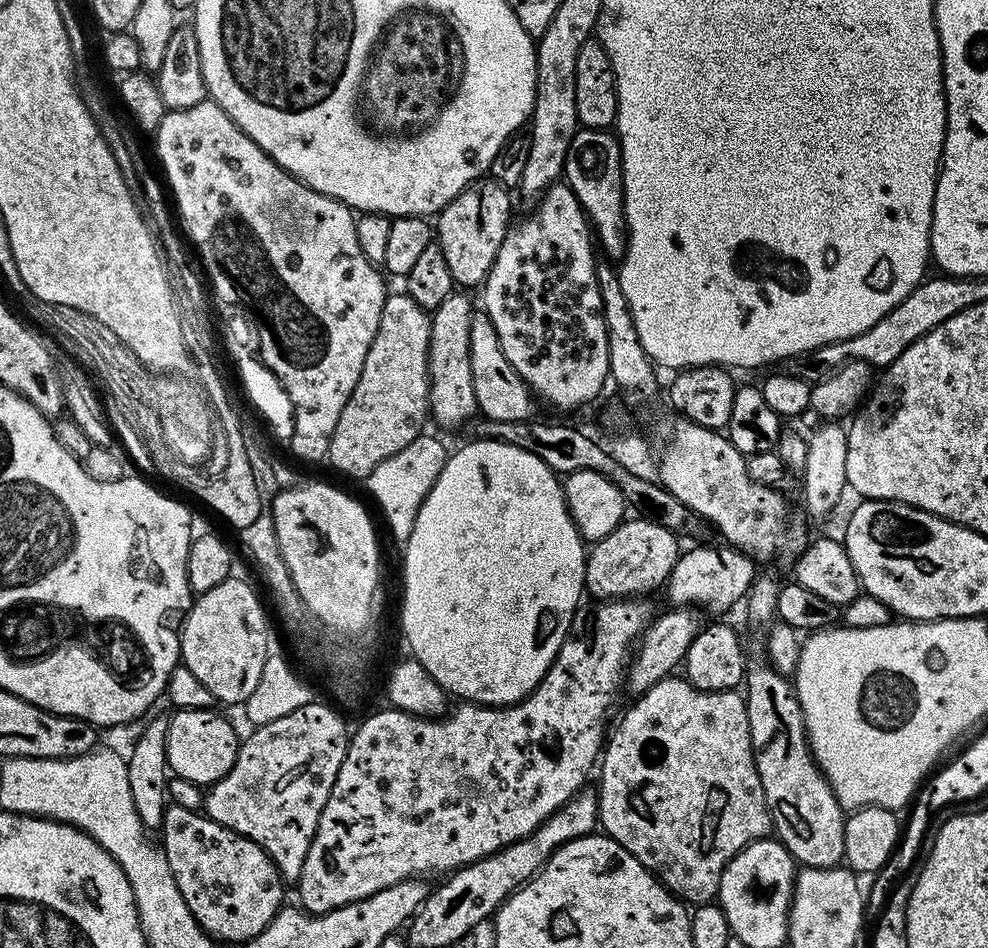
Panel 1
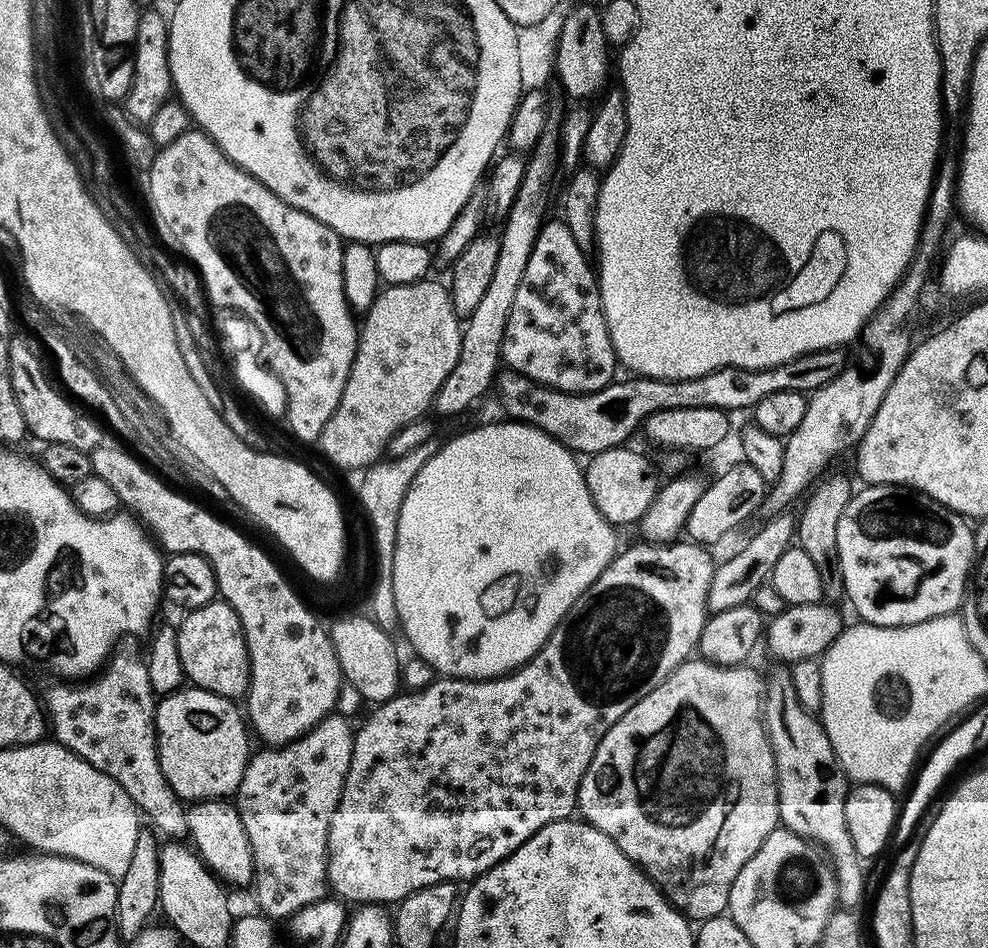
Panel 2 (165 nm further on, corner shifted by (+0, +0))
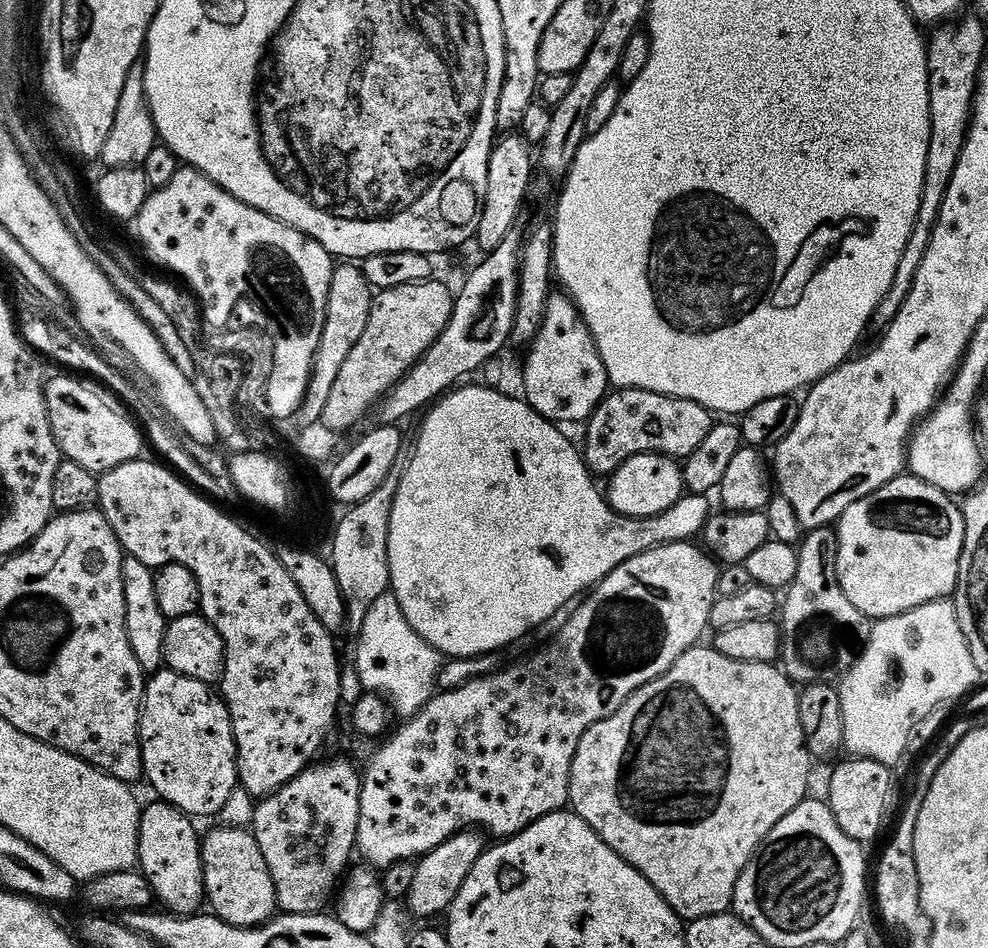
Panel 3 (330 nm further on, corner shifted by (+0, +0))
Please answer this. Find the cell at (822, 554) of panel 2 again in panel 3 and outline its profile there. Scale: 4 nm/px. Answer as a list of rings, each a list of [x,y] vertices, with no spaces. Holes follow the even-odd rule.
[[[831,527],[810,528],[803,533],[796,548],[798,570],[794,570],[794,578],[783,589],[782,603],[778,608],[778,627],[780,630],[779,667],[788,675],[788,679],[797,686],[805,684],[823,684],[839,681],[854,663],[872,629],[869,617],[858,610],[858,606],[850,603],[850,598],[842,594],[842,586],[838,586],[836,573],[836,534]]]

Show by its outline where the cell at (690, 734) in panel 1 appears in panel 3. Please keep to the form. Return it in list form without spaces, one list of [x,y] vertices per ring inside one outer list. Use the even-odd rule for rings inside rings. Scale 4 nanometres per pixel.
[[[710,646],[700,647],[687,648],[661,676],[634,690],[634,694],[630,694],[630,698],[626,698],[626,702],[622,702],[614,714],[588,727],[578,742],[578,750],[574,750],[568,783],[571,811],[597,832],[606,846],[615,850],[627,864],[637,868],[684,922],[729,911],[734,886],[742,870],[756,855],[756,849],[763,844],[766,834],[770,834],[774,822],[790,814],[790,810],[794,810],[794,806],[798,806],[798,802],[809,795],[808,771],[814,767],[814,761],[804,744],[802,722],[798,722],[798,688],[788,679],[788,675],[772,662],[726,658],[726,654],[718,654],[718,650]]]

